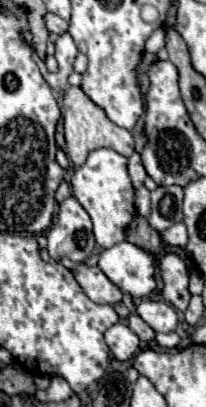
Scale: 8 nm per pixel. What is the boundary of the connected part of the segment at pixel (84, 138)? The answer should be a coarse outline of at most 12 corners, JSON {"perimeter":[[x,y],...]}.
{"perimeter":[[81,87],[61,109],[66,155],[81,167],[109,147],[135,151],[131,133],[105,115]]}

